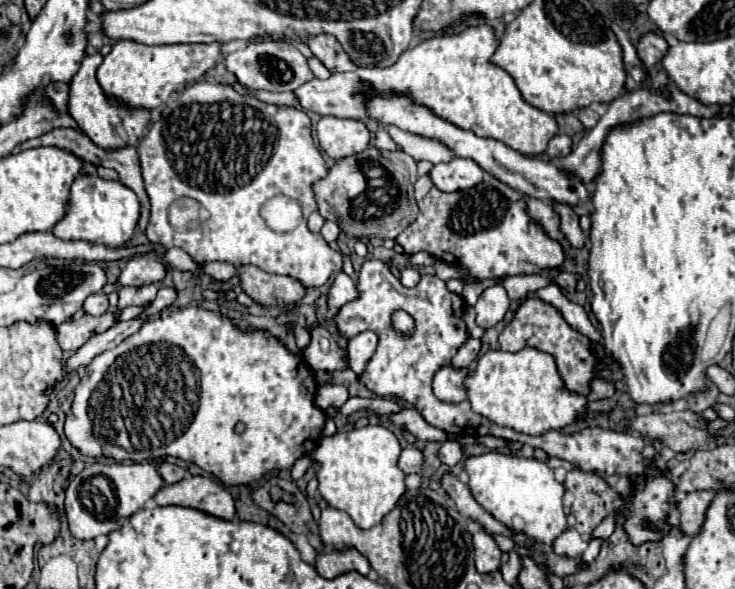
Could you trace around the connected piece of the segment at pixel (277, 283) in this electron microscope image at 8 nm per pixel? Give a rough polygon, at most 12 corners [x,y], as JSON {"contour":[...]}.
{"contour":[[240,266],[242,290],[262,306],[292,306],[306,288],[292,276]]}

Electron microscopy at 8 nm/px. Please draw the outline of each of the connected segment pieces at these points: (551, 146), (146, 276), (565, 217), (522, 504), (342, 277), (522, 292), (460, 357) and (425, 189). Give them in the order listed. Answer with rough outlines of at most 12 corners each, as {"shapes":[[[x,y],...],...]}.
{"shapes":[[[558,134],[548,142],[550,158],[568,156],[572,138]],[[134,256],[118,288],[158,284],[166,268],[152,256]],[[554,204],[560,230],[572,248],[586,246],[578,216],[566,204]],[[536,458],[466,460],[476,502],[552,546],[570,524],[564,486]],[[338,272],[328,306],[342,308],[360,296],[356,282]],[[506,276],[500,284],[512,300],[548,286],[548,276]],[[468,338],[452,358],[454,368],[466,368],[478,358],[482,342]],[[430,176],[418,178],[414,190],[416,200],[422,200],[430,188]]]}

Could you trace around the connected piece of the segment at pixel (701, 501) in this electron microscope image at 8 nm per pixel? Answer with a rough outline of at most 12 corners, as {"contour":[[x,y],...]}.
{"contour":[[714,490],[692,492],[678,502],[684,536],[700,534]]}

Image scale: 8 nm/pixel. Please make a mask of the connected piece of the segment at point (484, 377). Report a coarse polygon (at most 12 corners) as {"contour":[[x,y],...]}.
{"contour":[[490,350],[466,378],[472,410],[520,434],[588,412],[556,360]]}

